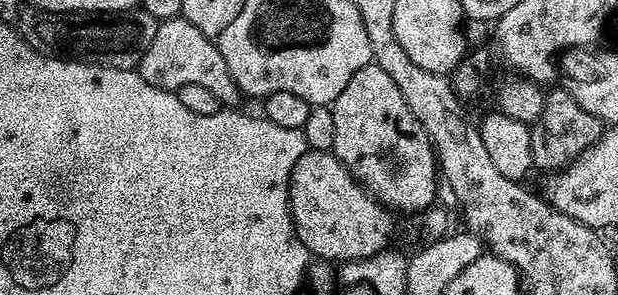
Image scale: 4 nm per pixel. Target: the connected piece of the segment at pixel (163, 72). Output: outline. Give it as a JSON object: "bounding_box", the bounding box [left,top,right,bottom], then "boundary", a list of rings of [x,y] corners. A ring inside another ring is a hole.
{"bounding_box":[137,17,241,109],"boundary":[[[181,17],[160,22],[153,45],[145,49],[137,70],[146,83],[162,87],[164,91],[176,91],[181,85],[201,85],[210,89],[227,109],[234,108],[238,104],[235,102],[241,99],[240,89],[225,65],[225,57],[221,57],[218,42]]]}

